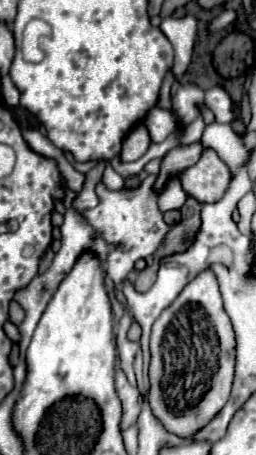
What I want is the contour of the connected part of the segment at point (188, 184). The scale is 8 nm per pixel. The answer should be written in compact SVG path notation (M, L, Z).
M206 148L200 160L186 168L180 178L184 192L194 196L198 202L218 202L228 188L230 170L214 150Z

